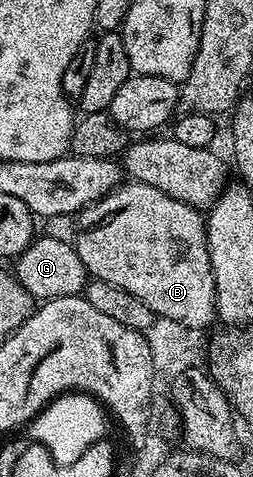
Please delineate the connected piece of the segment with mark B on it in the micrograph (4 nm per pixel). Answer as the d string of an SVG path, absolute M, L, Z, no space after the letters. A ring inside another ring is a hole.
M124 183L96 204L89 205L79 214L78 220L84 225L100 225L89 233L80 229L74 238L82 263L95 280L110 283L122 291L130 291L130 295L138 295L138 299L150 307L153 315L174 319L182 323L185 329L201 331L211 321L217 320L216 284L208 254L208 230L201 210L193 209L149 185ZM104 213L116 214L108 221Z

